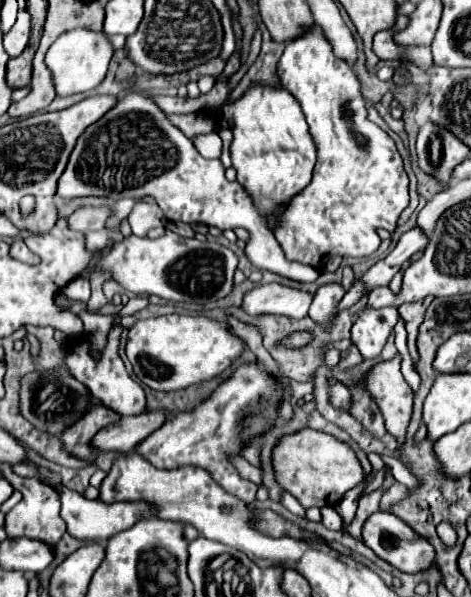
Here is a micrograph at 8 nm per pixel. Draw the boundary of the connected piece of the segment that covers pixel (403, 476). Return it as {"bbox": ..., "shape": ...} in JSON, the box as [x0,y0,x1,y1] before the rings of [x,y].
{"bbox":[380,454,417,489],"shape":[[[380,454],[380,456],[385,465],[387,465],[387,467],[391,467],[391,473],[393,473],[393,477],[395,477],[399,483],[403,483],[403,485],[405,485],[405,487],[409,487],[409,489],[411,489],[411,487],[415,487],[415,483],[417,483],[417,481],[415,481],[415,477],[413,477],[405,467],[403,467],[403,463],[399,463],[395,457],[388,457],[383,454]]]}

